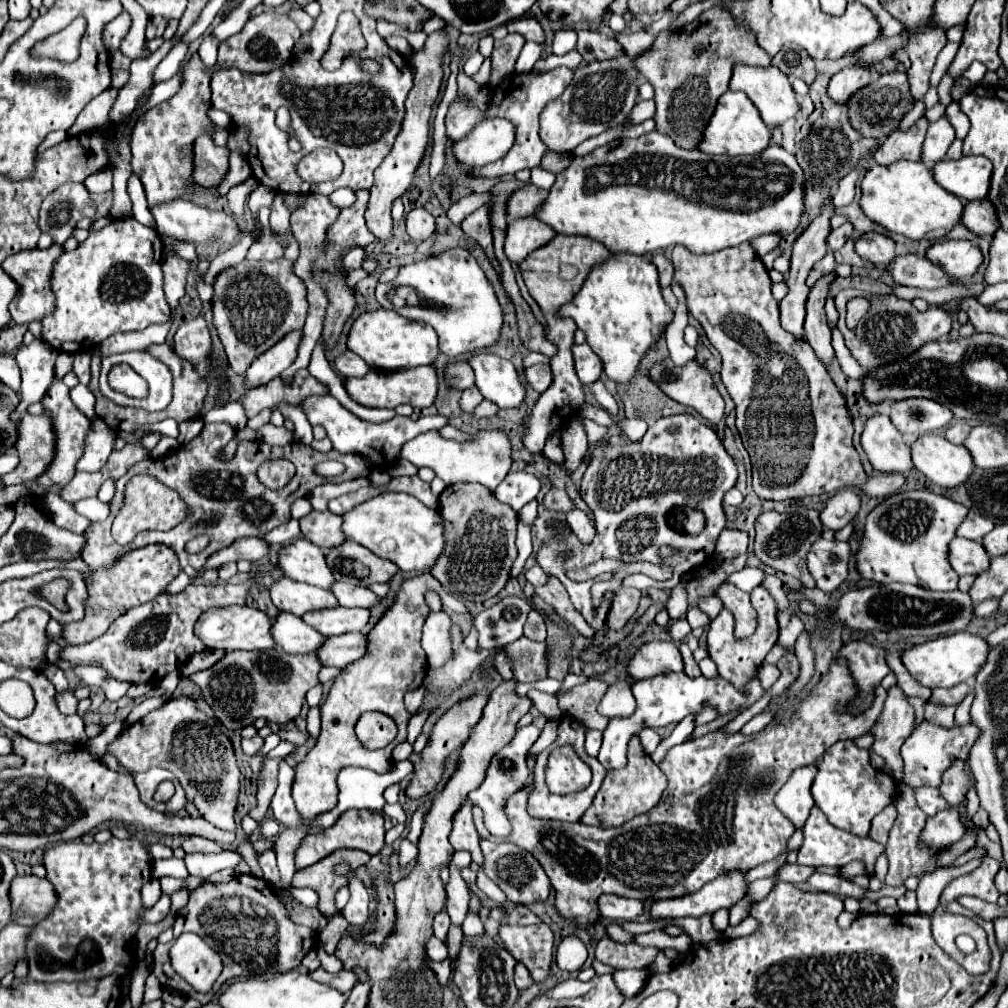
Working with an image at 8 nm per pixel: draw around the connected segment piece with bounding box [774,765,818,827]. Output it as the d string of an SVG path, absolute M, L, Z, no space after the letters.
M816 765L794 769L790 779L782 785L782 789L776 793L776 807L796 825L804 827L804 821L808 819L808 813L814 805L814 799L810 795L810 785L818 773Z

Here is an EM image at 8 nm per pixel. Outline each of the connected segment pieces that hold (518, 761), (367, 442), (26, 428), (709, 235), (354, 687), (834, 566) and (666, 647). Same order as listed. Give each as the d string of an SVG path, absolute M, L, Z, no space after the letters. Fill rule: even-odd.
M534 725L518 729L514 739L504 749L500 749L500 753L496 753L492 757L490 767L486 771L484 783L476 791L470 793L470 801L476 803L484 811L484 825L486 825L486 829L492 835L496 835L496 837L508 837L512 833L510 821L508 821L508 817L504 813L504 805L506 805L508 797L512 797L516 791L520 791L526 785L526 779L528 779L528 773L530 773L526 759L528 759L528 751L536 743L538 735L540 735L540 729L536 729Z
M320 395L320 397L308 397L302 403L304 413L308 417L308 421L312 425L322 425L328 433L328 439L332 441L334 449L340 453L356 453L362 455L372 467L378 469L388 469L396 463L398 453L402 449L402 445L414 437L418 437L424 431L430 429L440 429L448 423L448 419L444 415L434 415L434 417L420 417L418 421L412 421L410 417L400 417L396 415L394 419L386 421L386 423L368 423L362 421L360 417L356 417L354 413L350 413L348 409L344 409L332 395Z
M24 415L18 431L20 431L20 437L16 441L16 451L20 455L20 465L16 471L2 477L2 481L6 485L34 481L36 477L40 477L40 473L44 473L44 469L48 469L48 461L52 459L54 445L56 445L56 437L52 433L52 421L48 421L46 415Z
M652 131L638 139L616 139L584 157L574 157L572 165L556 177L536 217L556 233L584 235L616 253L644 255L674 245L684 245L692 253L716 253L760 235L774 233L786 239L804 215L804 171L796 157L778 145L770 145L762 155L722 157L680 149L670 137ZM776 179L778 193L770 189L770 181Z
M418 575L414 579L408 579L398 597L396 603L382 615L378 625L370 631L368 639L368 653L354 665L348 665L344 675L340 675L324 705L320 707L320 737L312 751L304 757L302 763L294 767L294 781L292 781L292 799L294 805L304 821L312 821L314 817L330 811L336 807L338 801L338 787L336 787L336 775L346 765L360 765L368 767L376 773L388 773L392 769L392 749L406 741L406 727L410 713L404 709L404 695L410 687L422 685L424 673L426 673L426 653L420 647L422 637L422 625L430 613L428 605L424 603L424 591L438 591L442 597L442 605L451 607L456 613L468 613L468 607L460 599L444 593L442 585L430 575ZM364 711L380 711L390 715L398 725L398 735L394 743L386 745L384 749L369 750L360 745L358 737L354 737L354 725L358 715Z
M820 537L808 553L808 569L822 591L834 591L848 577L850 545L846 541L826 541Z
M648 641L630 659L626 671L632 679L648 679L666 671L682 671L682 655L672 641Z

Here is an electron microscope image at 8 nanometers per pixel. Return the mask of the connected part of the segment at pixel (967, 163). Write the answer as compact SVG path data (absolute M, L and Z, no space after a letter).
M982 155L962 157L958 161L944 159L934 165L934 177L944 189L956 193L962 201L986 199L992 179L992 161Z

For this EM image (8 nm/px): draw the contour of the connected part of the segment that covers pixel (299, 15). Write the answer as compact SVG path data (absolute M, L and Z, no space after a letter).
M304 9L292 11L292 13L290 13L290 19L300 27L302 33L308 33L308 29L312 29L312 25L314 25L314 19L312 19Z

